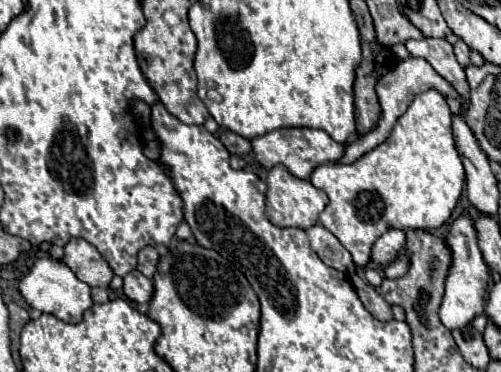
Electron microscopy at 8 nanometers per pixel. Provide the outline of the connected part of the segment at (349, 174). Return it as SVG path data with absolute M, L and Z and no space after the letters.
M431 88L413 98L407 112L397 120L393 132L383 144L379 144L353 164L321 164L313 170L311 184L329 196L329 204L325 206L319 220L351 252L355 266L365 266L369 262L373 240L377 240L377 236L385 234L389 228L431 230L443 226L449 220L461 196L459 192L465 180L465 170L459 162L457 146L453 140L451 120L453 114L443 94Z

